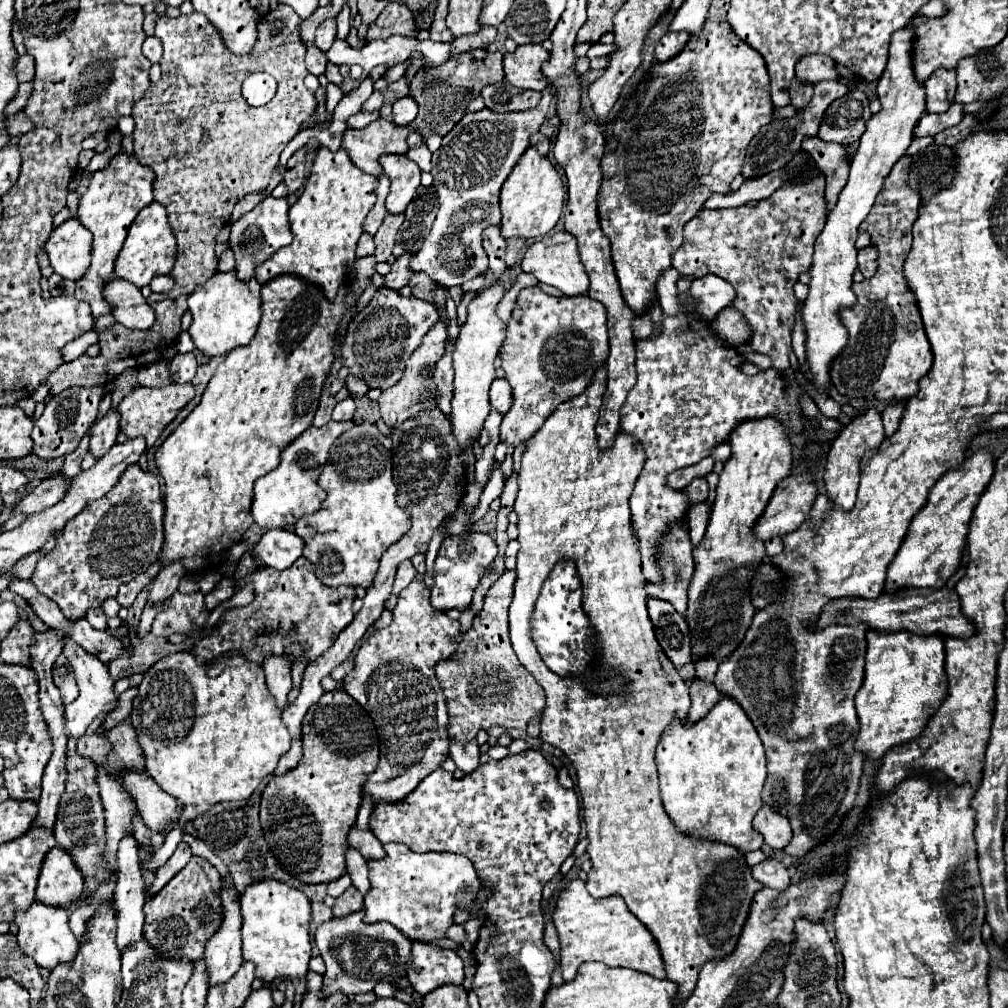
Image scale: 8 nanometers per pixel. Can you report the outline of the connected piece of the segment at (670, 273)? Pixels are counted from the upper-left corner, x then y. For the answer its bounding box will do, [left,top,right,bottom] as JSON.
[657,268,681,314]

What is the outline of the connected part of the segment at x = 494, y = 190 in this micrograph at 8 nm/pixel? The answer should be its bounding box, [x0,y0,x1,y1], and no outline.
[409,88,553,288]

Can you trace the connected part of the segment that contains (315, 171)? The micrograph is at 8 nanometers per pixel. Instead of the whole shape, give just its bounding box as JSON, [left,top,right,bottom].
[255,148,377,300]

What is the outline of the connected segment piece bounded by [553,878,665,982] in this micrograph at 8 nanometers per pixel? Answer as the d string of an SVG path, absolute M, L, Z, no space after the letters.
M577 878L559 892L557 906L553 910L553 924L561 944L559 968L565 982L573 980L579 964L589 960L603 962L609 968L631 968L655 978L665 978L665 966L661 964L657 942L653 942L653 936L649 936L645 926L633 918L625 902L617 896L603 900L591 898L585 882Z

